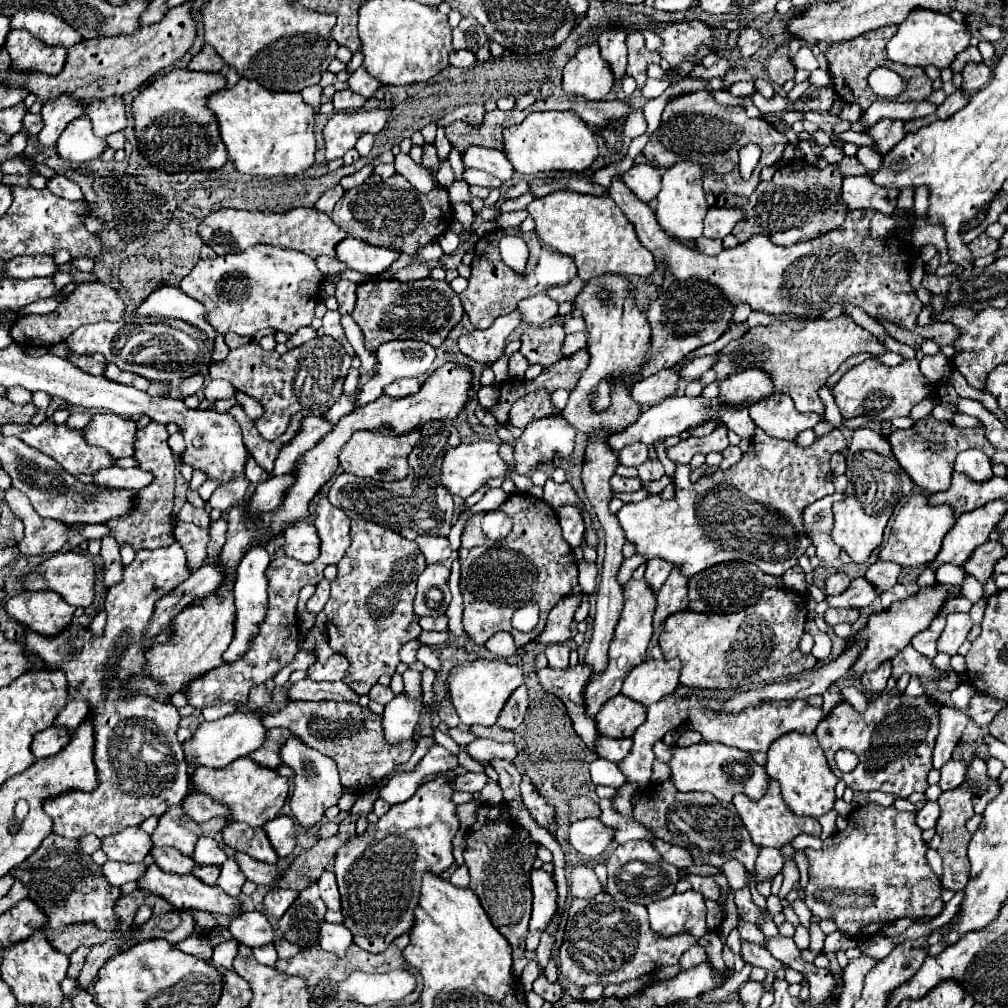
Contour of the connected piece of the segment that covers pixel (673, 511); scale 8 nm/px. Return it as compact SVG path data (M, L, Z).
M756 429L748 451L734 467L714 473L714 477L710 479L698 479L696 483L690 483L690 467L676 465L676 499L666 501L658 495L650 495L638 503L624 503L616 517L624 529L626 541L636 547L636 555L642 555L644 559L666 559L686 577L692 577L698 571L704 571L724 561L750 561L770 575L782 575L786 569L798 563L798 557L804 555L806 547L810 545L800 515L806 505L834 493L828 461L830 455L834 451L840 451L842 447L846 447L846 439L840 429L818 437L810 447L800 447L792 441L774 439L768 437L762 429Z

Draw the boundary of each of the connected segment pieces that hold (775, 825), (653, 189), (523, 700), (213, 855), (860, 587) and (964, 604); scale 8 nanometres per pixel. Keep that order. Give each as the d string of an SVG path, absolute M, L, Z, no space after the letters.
M770 779L768 781L768 789L766 789L766 795L758 801L752 801L748 799L746 795L736 795L734 797L734 807L742 819L742 823L746 825L746 829L750 831L750 837L754 839L754 843L758 843L760 847L782 847L784 843L790 843L796 835L800 833L808 833L808 835L814 835L814 837L820 837L822 833L822 827L818 823L818 819L814 817L800 817L800 815L794 815L786 805L784 805L784 799L782 799L782 793L780 793L780 787L778 787L778 781L776 779Z
M634 163L624 175L622 179L626 179L626 185L630 187L630 191L644 203L648 203L650 199L654 199L660 191L660 169L654 165L646 165L646 163Z
M520 685L514 695L510 695L510 699L506 701L506 707L500 711L498 715L498 723L502 729L516 729L522 719L524 719L524 711L528 707L528 695L526 695L526 685Z
M200 837L190 857L196 863L204 863L204 865L220 865L228 859L226 853L216 845L216 841L212 837Z
M852 579L850 587L842 593L842 595L826 595L826 603L830 607L856 607L856 609L864 609L868 607L874 599L878 597L878 593L874 591L874 587L866 581L866 579Z
M960 595L960 597L956 597L956 599L950 599L950 601L946 603L946 607L942 609L942 615L954 613L954 611L964 611L964 613L968 613L968 611L970 611L970 607L972 607L972 601L970 601L968 597Z

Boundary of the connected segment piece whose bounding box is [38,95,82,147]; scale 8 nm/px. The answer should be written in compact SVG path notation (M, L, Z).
M62 95L54 101L48 101L42 107L40 115L42 115L42 129L38 133L38 145L52 147L60 137L60 133L66 129L66 125L82 115L82 105L76 103L72 97Z

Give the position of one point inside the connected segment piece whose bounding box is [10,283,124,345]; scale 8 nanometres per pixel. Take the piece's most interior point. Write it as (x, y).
(90, 302)

